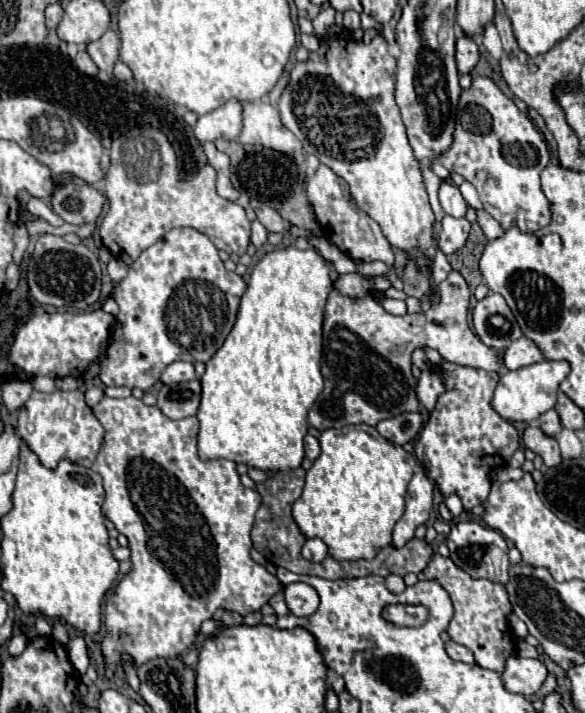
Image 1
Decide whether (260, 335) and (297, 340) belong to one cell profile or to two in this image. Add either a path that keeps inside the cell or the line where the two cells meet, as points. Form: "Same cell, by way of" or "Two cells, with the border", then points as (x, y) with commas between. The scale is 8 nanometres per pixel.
Same cell, by way of (277, 346)

